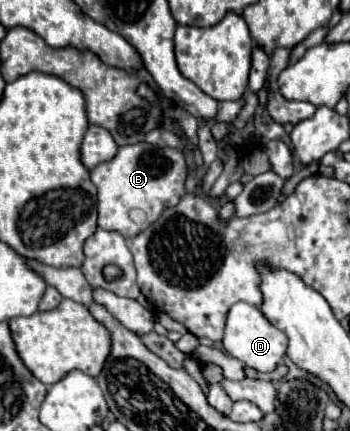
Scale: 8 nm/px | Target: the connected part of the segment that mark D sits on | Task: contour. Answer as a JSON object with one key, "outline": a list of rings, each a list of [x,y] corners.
{"outline":[[[238,302],[230,308],[222,342],[230,356],[242,360],[246,366],[258,372],[272,372],[278,366],[278,362],[282,360],[282,356],[286,354],[286,346],[288,346],[286,334],[278,330],[276,326],[272,326],[268,318],[260,312],[260,308],[246,304],[246,302]]]}

